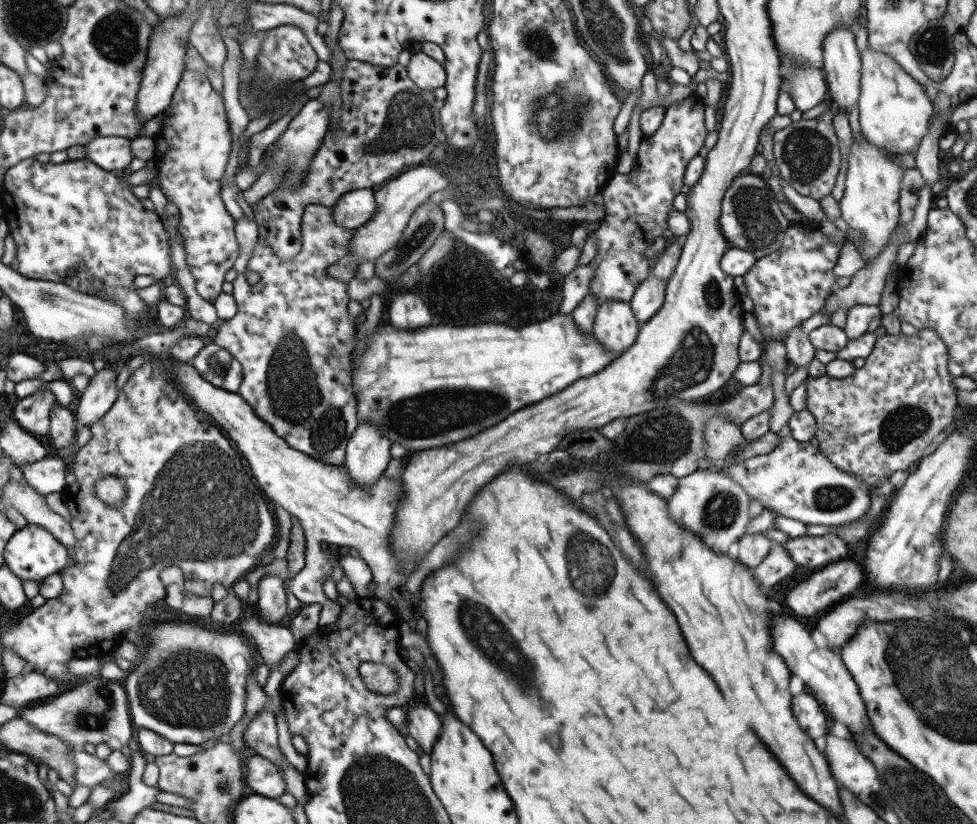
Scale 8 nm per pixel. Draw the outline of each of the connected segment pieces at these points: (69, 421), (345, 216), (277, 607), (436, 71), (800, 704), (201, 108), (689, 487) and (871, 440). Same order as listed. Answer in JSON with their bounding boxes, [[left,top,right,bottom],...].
[[48,402,77,449],[331,189,375,229],[257,574,286,624],[404,51,446,92],[791,691,825,740],[151,66,238,304],[667,470,750,554],[805,327,958,489]]

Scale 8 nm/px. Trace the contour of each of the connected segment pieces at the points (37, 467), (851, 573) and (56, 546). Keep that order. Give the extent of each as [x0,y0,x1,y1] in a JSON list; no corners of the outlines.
[[19,457,65,495],[785,561,865,617],[2,524,67,583]]

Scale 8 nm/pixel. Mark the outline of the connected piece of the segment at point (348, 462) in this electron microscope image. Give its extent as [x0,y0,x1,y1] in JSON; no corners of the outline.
[344,421,391,487]

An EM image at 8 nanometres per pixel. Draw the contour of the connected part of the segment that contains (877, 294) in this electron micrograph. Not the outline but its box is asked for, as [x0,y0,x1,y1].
[820,240,905,316]

